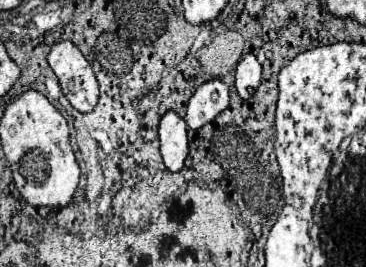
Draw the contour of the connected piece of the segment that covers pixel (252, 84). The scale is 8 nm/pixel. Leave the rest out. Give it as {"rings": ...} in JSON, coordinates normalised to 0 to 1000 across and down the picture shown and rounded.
{"rings":[[[689,199],[667,206],[645,251],[645,341],[650,341],[650,356],[661,371],[683,371],[710,318],[710,288],[716,288],[716,243],[705,236],[705,221]]]}

